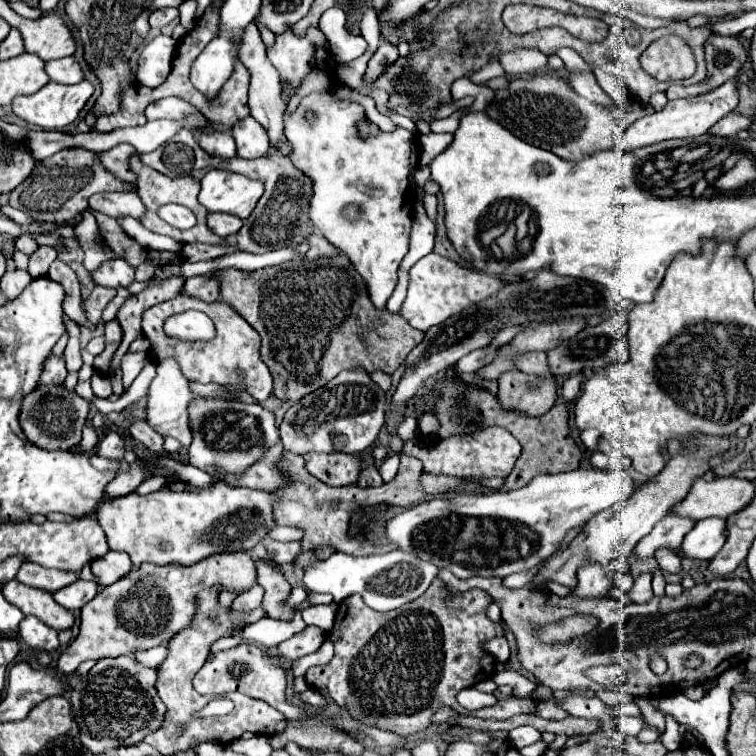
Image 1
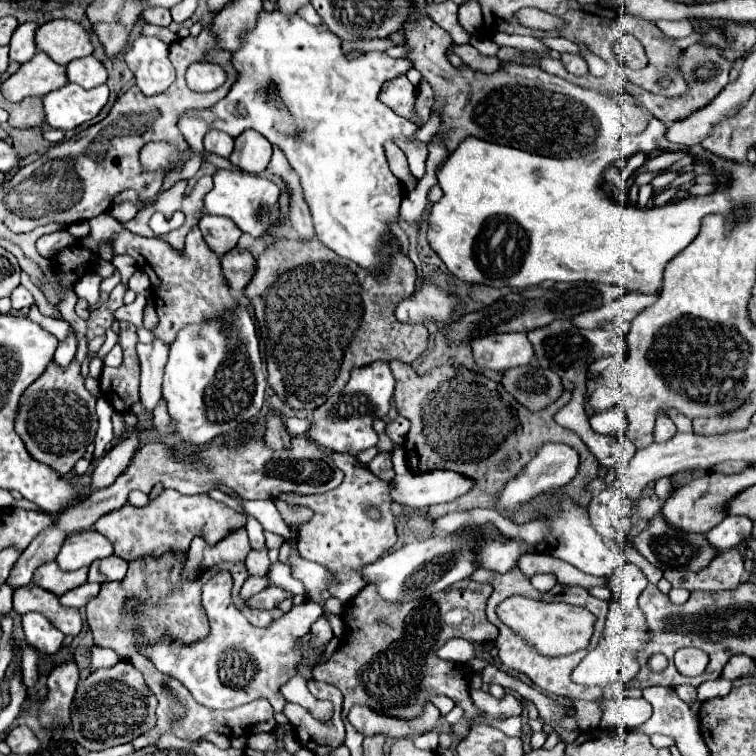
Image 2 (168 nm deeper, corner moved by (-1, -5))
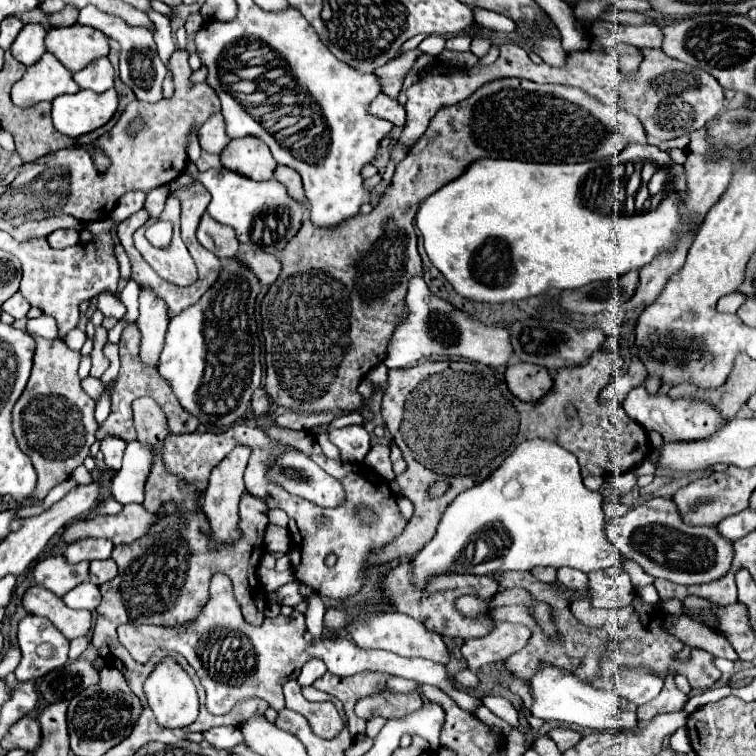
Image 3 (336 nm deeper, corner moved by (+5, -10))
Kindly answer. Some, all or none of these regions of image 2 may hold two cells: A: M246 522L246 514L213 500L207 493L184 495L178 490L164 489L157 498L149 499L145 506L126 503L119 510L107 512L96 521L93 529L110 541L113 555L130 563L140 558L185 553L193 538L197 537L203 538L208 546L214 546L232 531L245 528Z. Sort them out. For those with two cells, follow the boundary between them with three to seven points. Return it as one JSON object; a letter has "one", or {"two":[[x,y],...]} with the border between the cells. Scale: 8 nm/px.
{"A":"one"}

